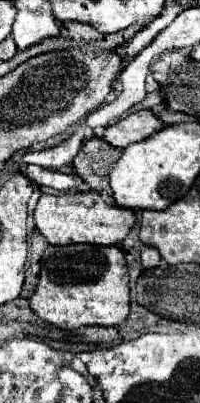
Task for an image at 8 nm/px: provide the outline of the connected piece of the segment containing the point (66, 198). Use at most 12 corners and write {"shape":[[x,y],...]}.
{"shape":[[96,191],[42,195],[34,209],[50,245],[120,245],[130,209]]}

